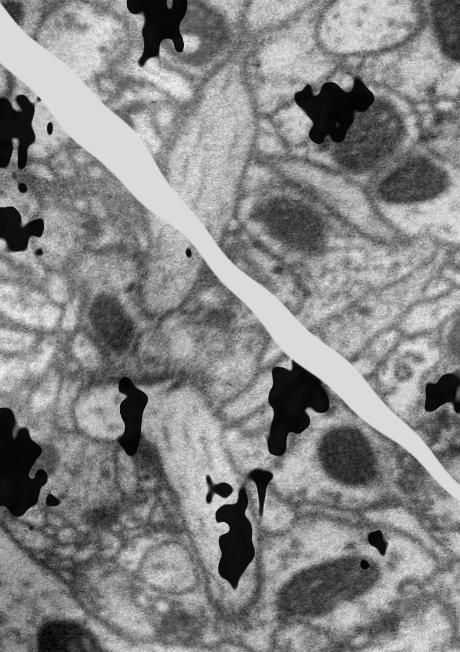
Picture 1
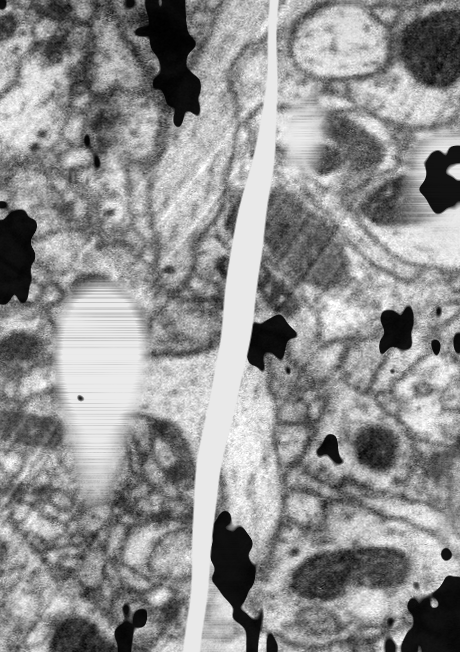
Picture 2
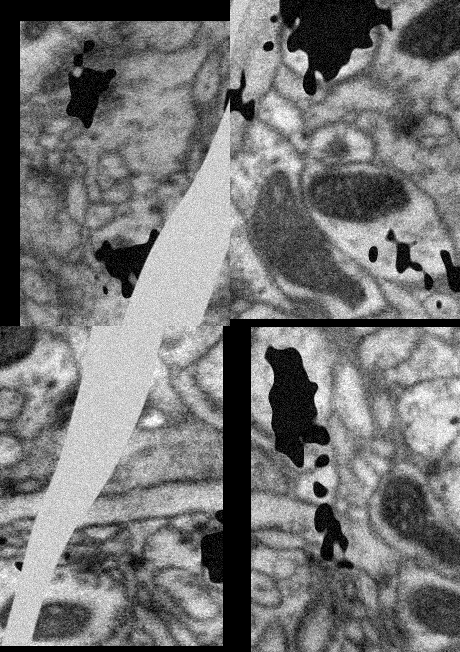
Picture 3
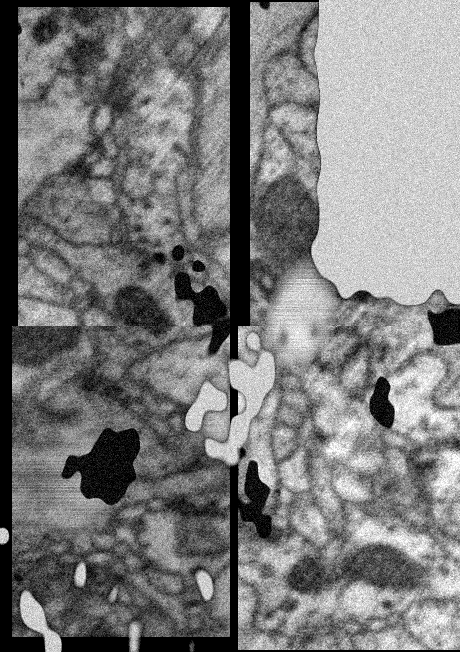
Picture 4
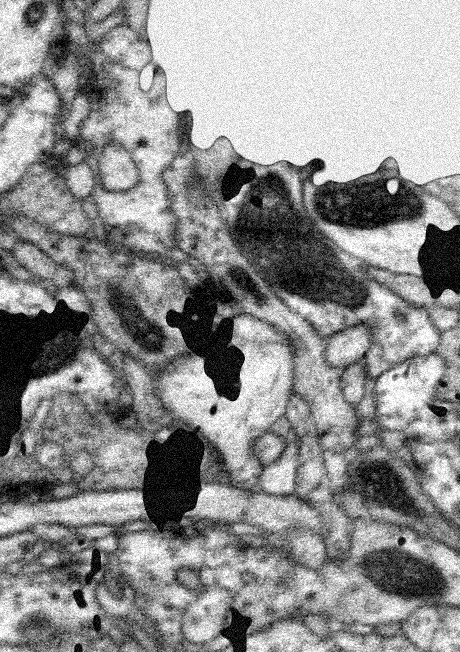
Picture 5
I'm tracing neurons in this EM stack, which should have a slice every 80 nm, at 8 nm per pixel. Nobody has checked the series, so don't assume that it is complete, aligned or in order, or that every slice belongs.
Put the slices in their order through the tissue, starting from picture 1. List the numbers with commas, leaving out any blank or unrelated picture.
1, 2, 4, 5, 3

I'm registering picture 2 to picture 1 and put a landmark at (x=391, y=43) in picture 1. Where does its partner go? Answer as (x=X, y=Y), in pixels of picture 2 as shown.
(x=371, y=71)

